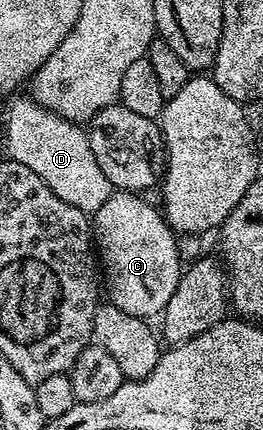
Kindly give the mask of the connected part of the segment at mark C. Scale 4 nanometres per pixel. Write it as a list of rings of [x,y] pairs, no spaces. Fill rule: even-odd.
[[[114,190],[113,195],[107,197],[107,201],[103,201],[97,211],[92,212],[91,230],[95,251],[103,268],[103,283],[107,288],[108,302],[123,309],[123,313],[131,313],[146,321],[152,320],[152,315],[160,316],[167,301],[171,301],[171,293],[175,293],[175,285],[179,285],[183,274],[181,255],[177,252],[178,236],[169,226],[164,214],[158,208],[156,211],[140,194]]]

